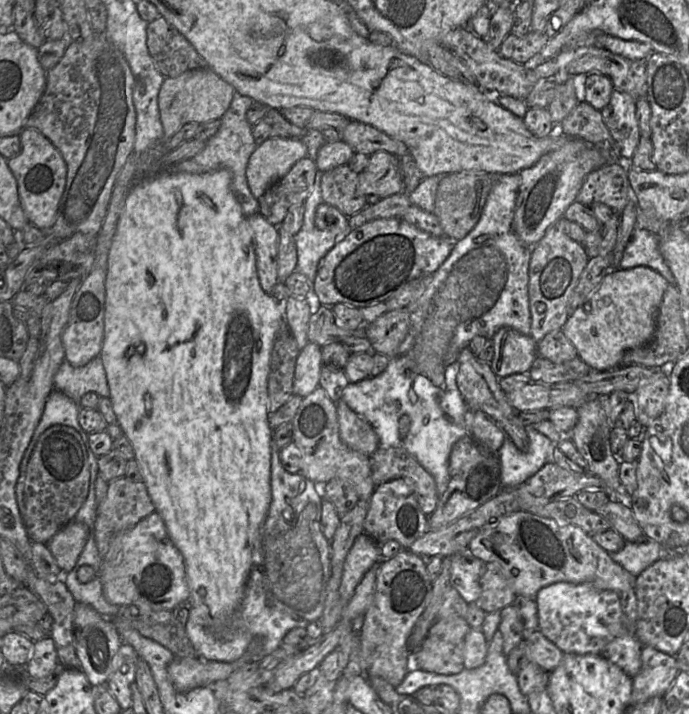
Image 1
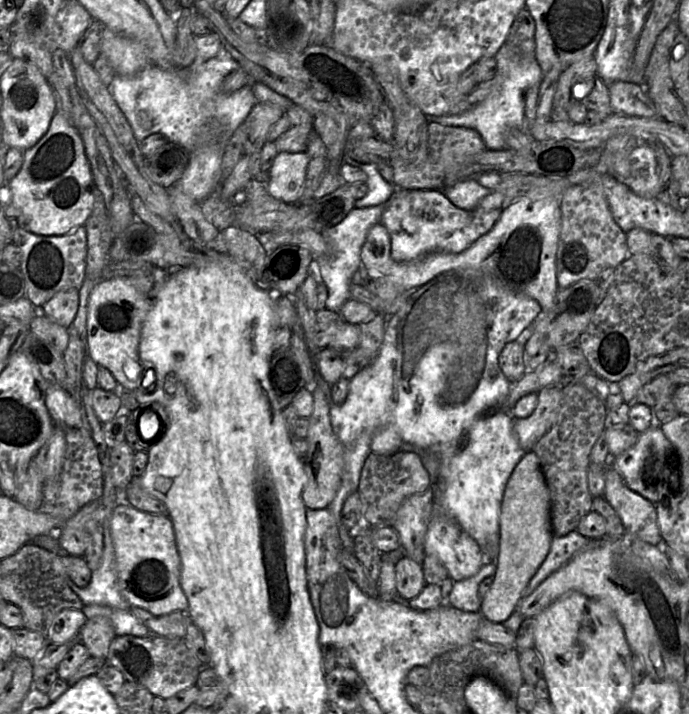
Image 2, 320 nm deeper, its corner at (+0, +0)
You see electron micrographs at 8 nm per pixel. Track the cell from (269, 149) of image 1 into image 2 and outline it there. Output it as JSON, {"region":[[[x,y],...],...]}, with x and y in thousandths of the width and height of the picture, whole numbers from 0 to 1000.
{"region":[[[444,211],[405,213],[392,237],[386,259],[392,273],[414,284],[437,280],[446,248],[448,218]]]}

